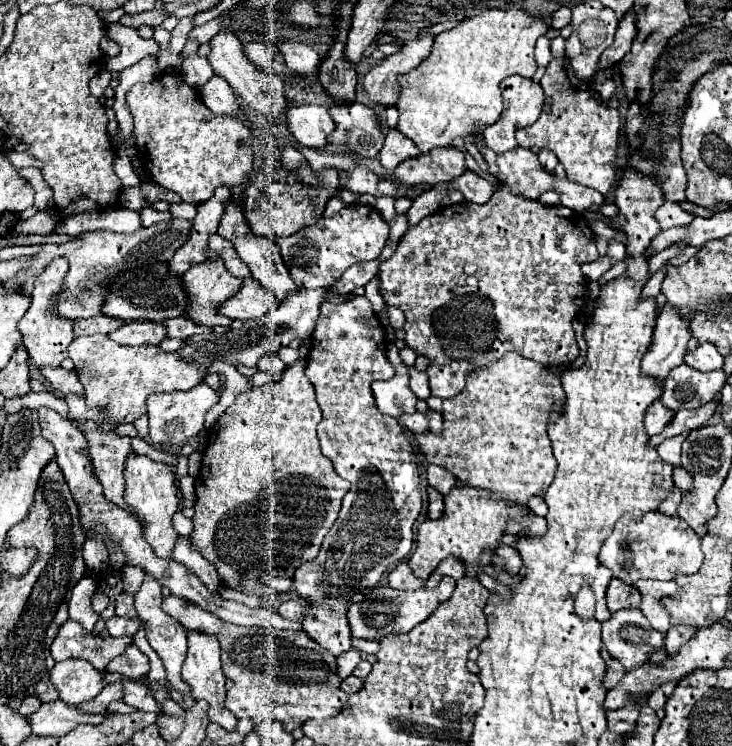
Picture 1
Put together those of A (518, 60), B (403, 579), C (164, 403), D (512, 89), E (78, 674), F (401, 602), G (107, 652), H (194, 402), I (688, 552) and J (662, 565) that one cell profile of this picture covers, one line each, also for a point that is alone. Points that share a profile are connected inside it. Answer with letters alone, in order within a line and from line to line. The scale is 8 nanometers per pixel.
A
B
C H
D
E
F
G
I J

